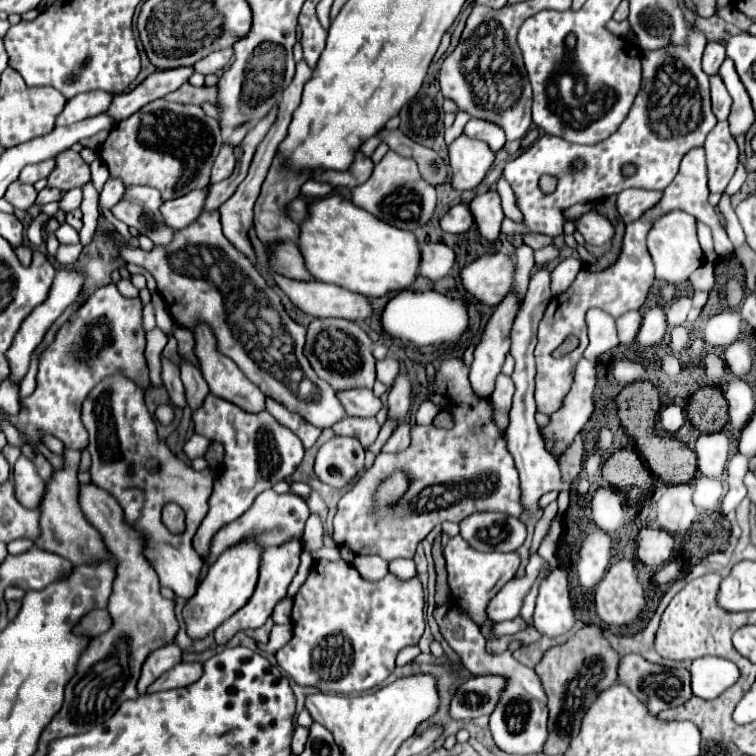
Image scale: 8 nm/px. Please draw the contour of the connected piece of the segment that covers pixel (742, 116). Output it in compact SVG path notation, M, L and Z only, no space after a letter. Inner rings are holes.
M725 58L725 62L719 68L719 74L733 98L733 106L731 106L731 114L729 114L729 130L733 134L733 138L745 136L755 122L755 114L753 114L749 96L747 96L745 88L741 86L741 80L737 78L731 58Z

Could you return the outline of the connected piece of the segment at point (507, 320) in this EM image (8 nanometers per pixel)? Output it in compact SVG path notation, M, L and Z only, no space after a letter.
M509 294L493 312L483 336L481 344L475 348L475 360L471 364L469 382L471 388L481 396L489 398L495 390L495 378L501 374L505 354L509 352L511 340L511 324L519 310L519 300L515 294Z

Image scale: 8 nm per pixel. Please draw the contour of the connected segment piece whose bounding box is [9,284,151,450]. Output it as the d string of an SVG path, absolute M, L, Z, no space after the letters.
M107 284L99 290L95 290L91 294L91 302L85 302L85 306L81 306L81 310L77 314L73 314L71 322L61 326L53 346L49 346L49 350L45 350L45 358L41 358L41 362L39 362L37 388L23 402L19 416L15 416L15 418L9 416L11 424L15 424L25 434L29 434L33 440L39 440L39 434L47 432L47 434L57 436L67 448L73 448L73 450L85 448L87 446L87 430L85 430L85 426L81 424L81 418L79 418L81 402L87 398L91 388L101 378L105 378L105 374L123 372L125 376L133 378L137 384L141 384L143 388L149 388L149 384L151 384L149 372L145 368L145 358L143 358L145 334L141 330L141 312L143 312L141 300L137 298L137 302L129 302L127 298L123 298L119 294L115 284Z

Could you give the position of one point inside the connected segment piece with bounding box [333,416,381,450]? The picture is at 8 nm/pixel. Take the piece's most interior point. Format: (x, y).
(365, 430)

